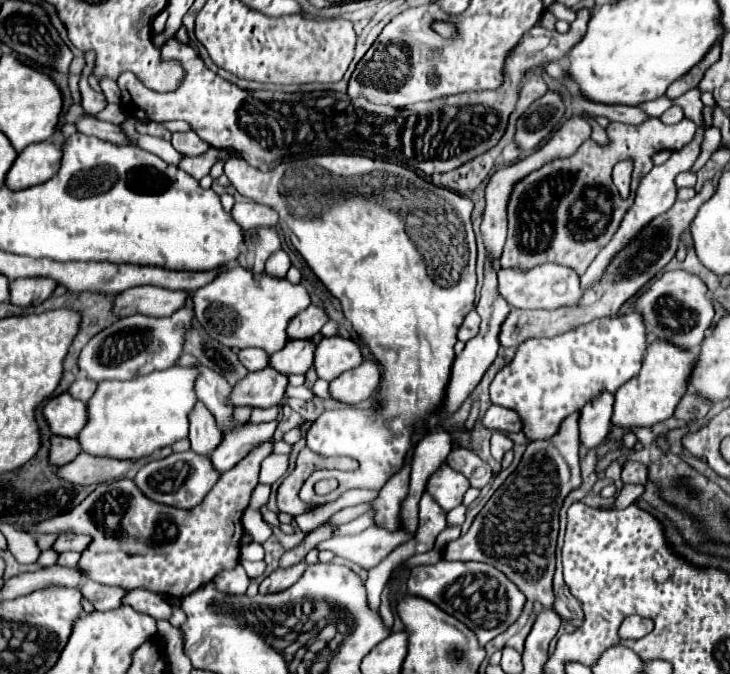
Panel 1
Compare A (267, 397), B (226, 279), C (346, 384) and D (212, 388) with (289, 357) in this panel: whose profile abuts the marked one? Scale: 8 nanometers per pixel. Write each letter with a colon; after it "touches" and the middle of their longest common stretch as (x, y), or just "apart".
A: touches (278, 372)
B: touches (279, 349)
C: apart
D: apart

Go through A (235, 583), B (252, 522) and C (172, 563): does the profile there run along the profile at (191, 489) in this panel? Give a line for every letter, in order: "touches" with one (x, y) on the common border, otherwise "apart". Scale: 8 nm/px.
A: apart
B: apart
C: touches (170, 504)

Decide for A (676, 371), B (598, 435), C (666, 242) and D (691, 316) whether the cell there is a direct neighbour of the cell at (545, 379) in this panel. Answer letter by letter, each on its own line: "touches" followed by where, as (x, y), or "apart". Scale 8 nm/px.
A: touches (639, 369)
B: touches (596, 399)
C: touches (568, 330)
D: touches (642, 322)

